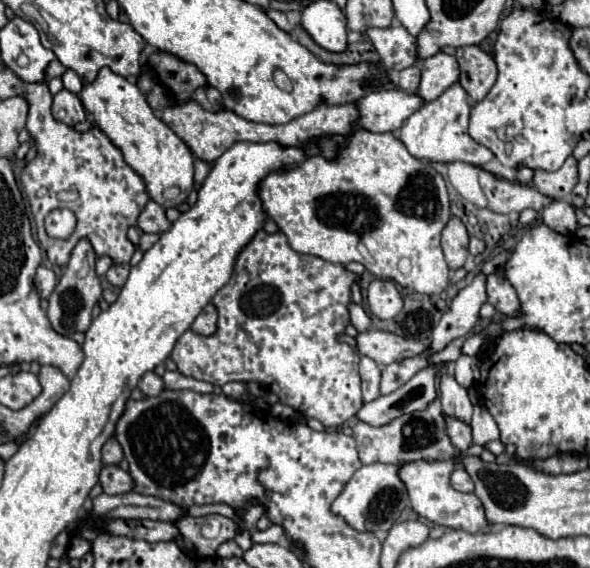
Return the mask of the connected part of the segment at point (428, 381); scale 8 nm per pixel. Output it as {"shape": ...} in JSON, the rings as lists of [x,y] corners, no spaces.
{"shape":[[[429,364],[395,392],[379,396],[377,400],[363,404],[359,414],[355,416],[359,416],[361,422],[367,422],[371,426],[383,426],[401,414],[423,410],[427,402],[433,402],[437,398],[435,378],[439,376],[443,366],[445,364]]]}

